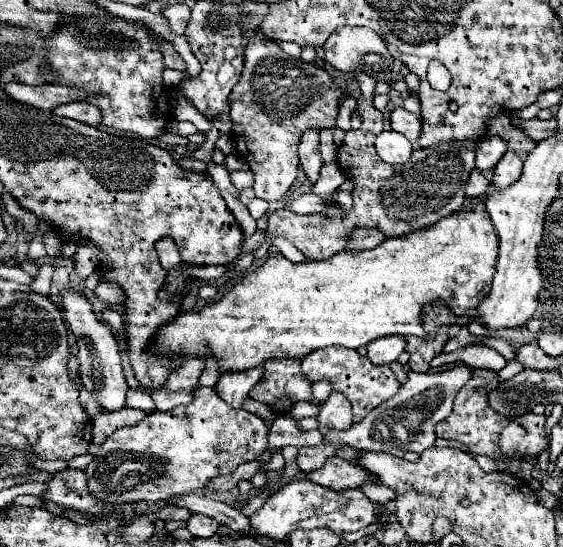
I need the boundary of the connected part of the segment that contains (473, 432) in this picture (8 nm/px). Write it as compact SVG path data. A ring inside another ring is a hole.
M475 369L467 385L463 385L463 389L457 393L453 413L435 427L435 435L441 439L455 439L459 443L465 443L473 455L487 455L491 459L507 459L503 457L503 451L499 449L499 433L503 427L507 427L507 421L511 421L511 417L503 417L501 413L495 413L495 409L489 407L489 393L497 389L497 385L499 385L499 379L495 371Z

